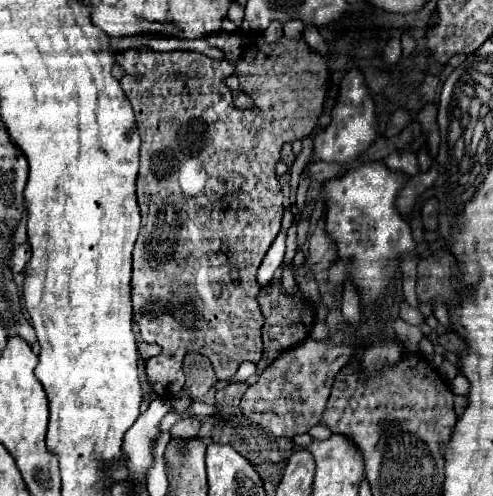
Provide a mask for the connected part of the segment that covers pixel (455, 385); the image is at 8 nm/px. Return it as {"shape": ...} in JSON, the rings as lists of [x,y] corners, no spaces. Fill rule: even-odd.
{"shape":[[[459,373],[451,382],[450,382],[451,391],[455,395],[467,395],[470,388],[470,383],[467,378]]]}

